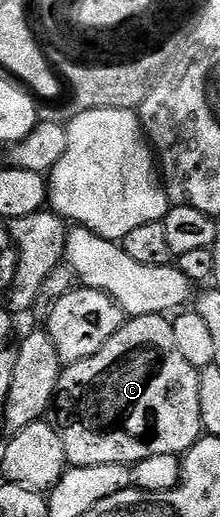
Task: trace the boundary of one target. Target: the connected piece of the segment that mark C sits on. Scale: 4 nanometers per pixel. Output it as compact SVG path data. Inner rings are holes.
M134 315L131 316L94 357L86 357L86 361L69 363L60 372L60 380L56 386L56 395L52 399L50 408L50 422L52 428L62 437L62 445L66 449L66 457L73 467L89 467L90 465L114 465L115 463L126 463L135 465L141 463L146 457L162 457L163 455L183 456L202 437L204 426L202 425L202 408L198 405L198 377L200 372L190 361L182 357L178 349L172 319L163 315Z

